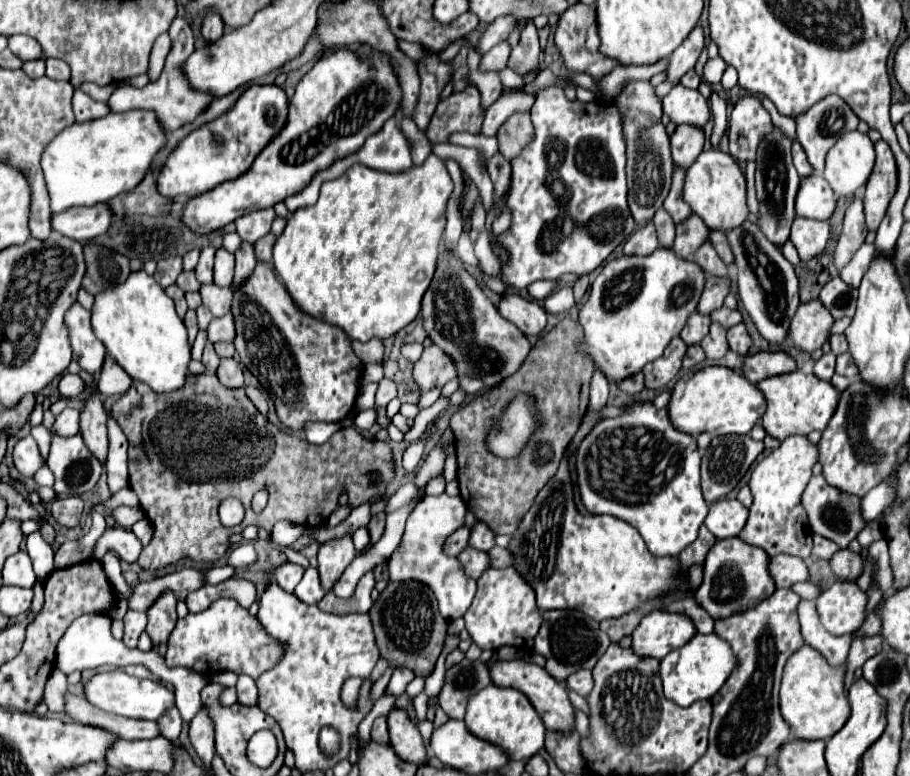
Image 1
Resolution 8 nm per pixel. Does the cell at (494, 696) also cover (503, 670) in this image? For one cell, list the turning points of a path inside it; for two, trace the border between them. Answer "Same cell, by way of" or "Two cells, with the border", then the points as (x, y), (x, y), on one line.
Two cells, with the border (492, 683), (499, 686), (513, 687), (524, 693), (538, 712), (538, 715), (540, 715), (547, 730)

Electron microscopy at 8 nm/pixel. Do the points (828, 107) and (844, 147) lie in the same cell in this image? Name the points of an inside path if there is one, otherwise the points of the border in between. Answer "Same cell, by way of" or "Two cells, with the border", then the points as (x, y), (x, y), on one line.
Two cells, with the border (822, 175), (825, 169), (826, 155), (834, 146), (834, 143), (844, 133), (857, 130)

